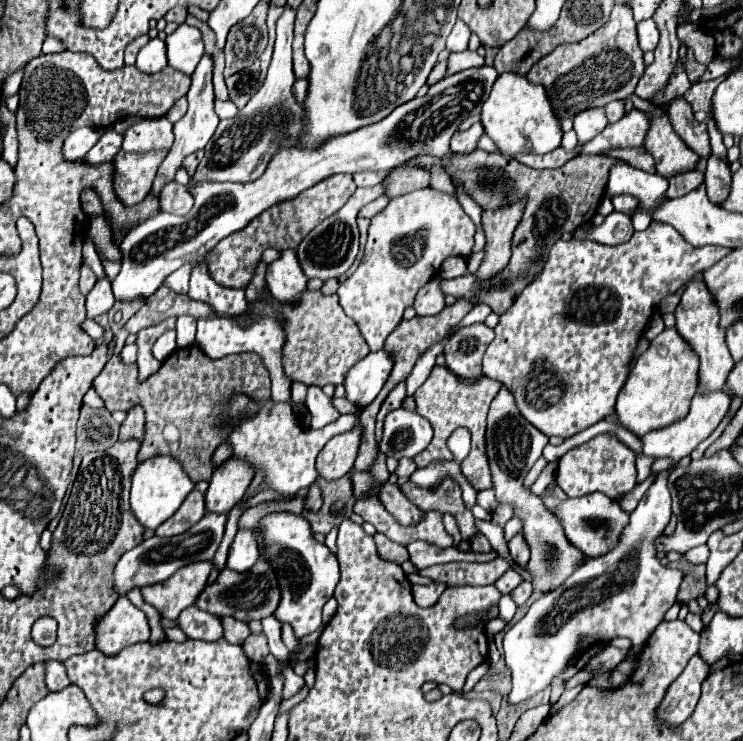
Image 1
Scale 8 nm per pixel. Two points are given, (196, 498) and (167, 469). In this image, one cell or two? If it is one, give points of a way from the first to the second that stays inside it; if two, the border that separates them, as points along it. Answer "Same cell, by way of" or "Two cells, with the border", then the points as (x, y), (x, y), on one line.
Two cells, with the border (155, 530), (179, 510), (185, 498), (194, 489)

